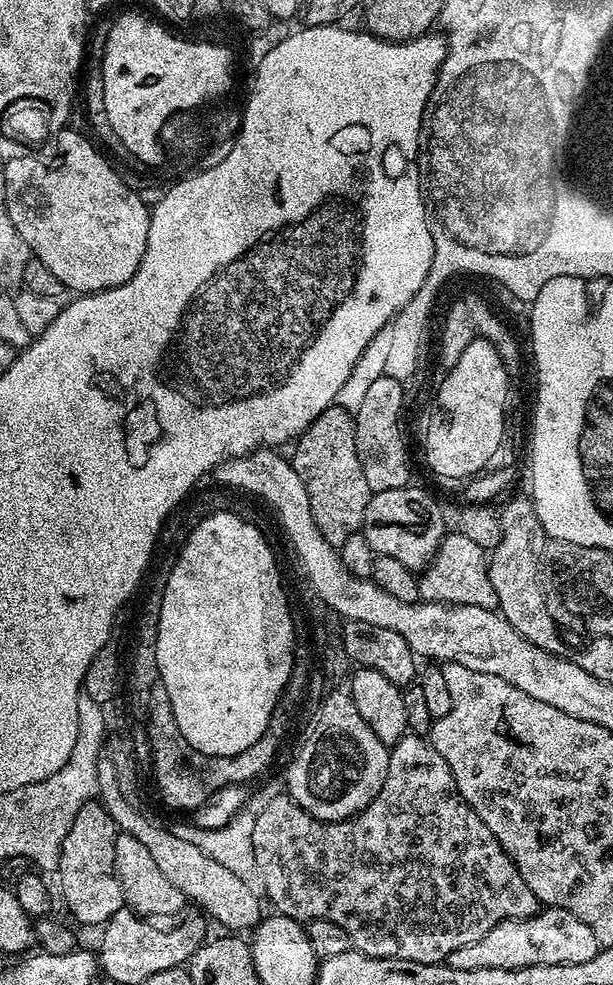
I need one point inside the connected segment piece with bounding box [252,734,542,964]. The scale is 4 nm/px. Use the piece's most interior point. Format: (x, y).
(414, 875)

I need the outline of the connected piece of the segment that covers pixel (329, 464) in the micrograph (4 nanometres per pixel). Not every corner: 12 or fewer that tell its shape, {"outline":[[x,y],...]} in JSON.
{"outline":[[327,408],[290,459],[327,544],[361,531],[372,496],[353,413]]}

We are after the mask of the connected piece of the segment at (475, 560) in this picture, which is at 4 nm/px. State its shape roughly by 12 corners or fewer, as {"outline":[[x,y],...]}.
{"outline":[[448,532],[420,600],[496,608],[486,549]]}

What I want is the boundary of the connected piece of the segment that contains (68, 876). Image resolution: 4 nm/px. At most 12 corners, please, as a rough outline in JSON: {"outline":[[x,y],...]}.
{"outline":[[78,810],[60,851],[60,892],[80,924],[125,907],[115,822]]}

